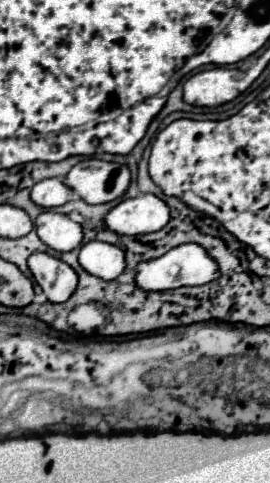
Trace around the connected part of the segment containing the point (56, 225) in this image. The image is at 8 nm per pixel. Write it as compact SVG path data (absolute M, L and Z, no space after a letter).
M44 211L36 219L36 231L40 239L56 251L72 251L80 247L84 237L80 223L76 223L70 215L54 211Z

